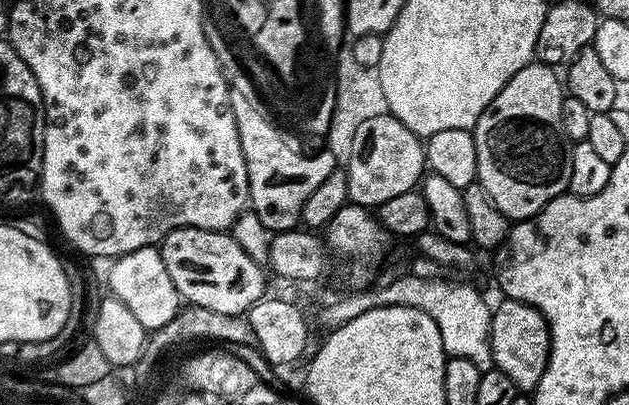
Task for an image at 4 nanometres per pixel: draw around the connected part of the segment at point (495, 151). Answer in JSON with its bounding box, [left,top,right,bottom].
[474,60,573,220]

